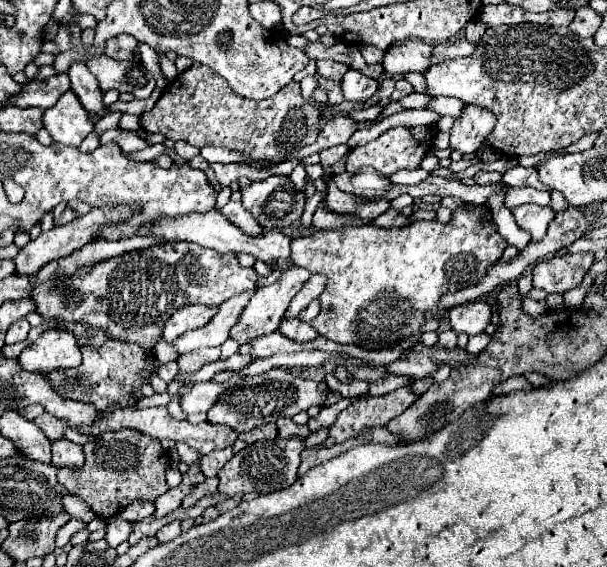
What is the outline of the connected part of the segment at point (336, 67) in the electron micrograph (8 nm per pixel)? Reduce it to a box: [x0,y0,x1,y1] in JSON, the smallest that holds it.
[318,61,348,83]

